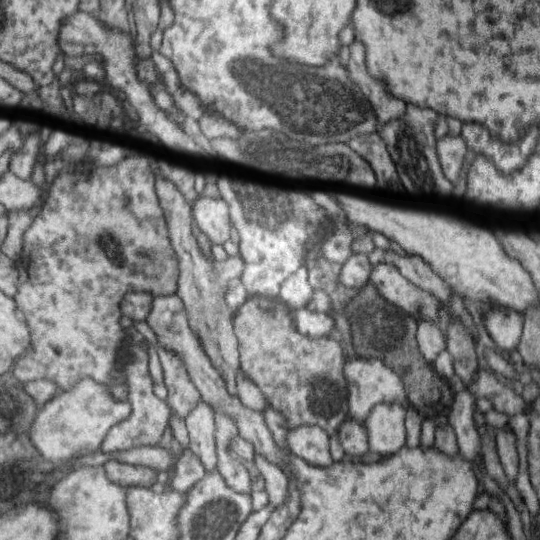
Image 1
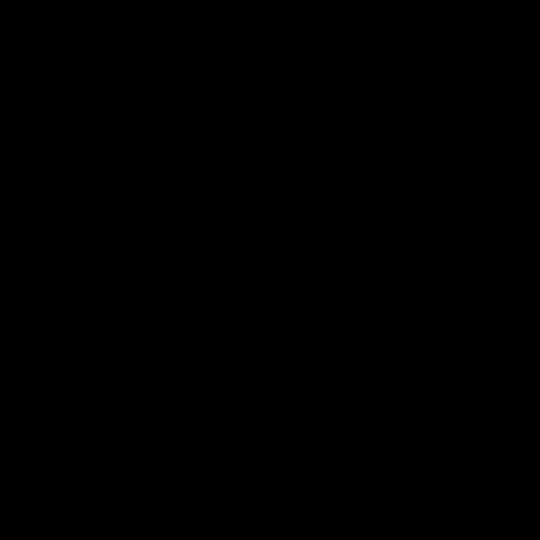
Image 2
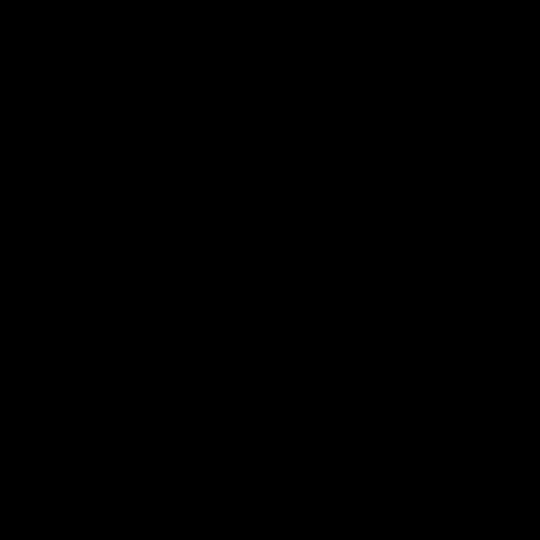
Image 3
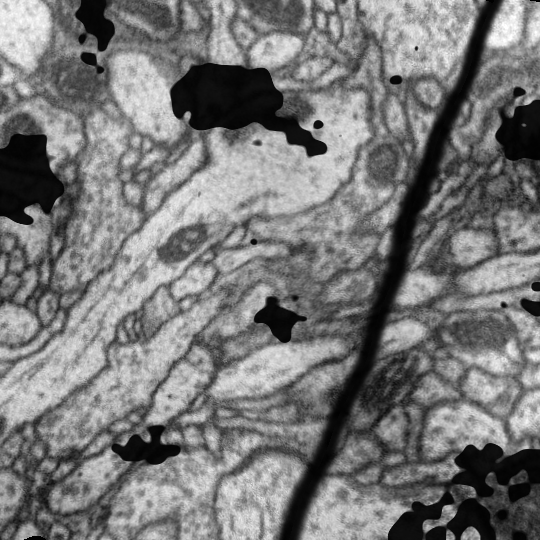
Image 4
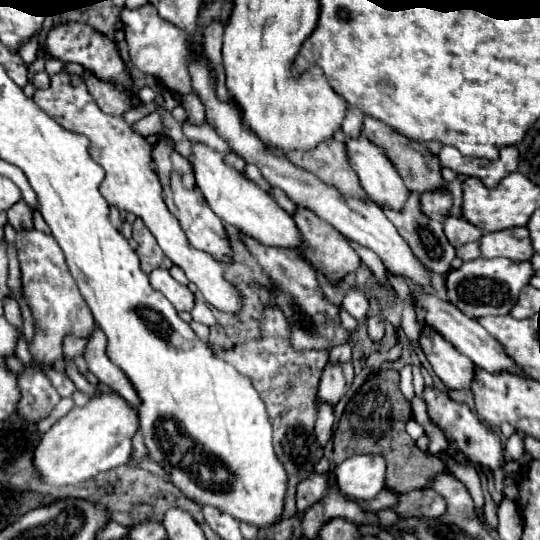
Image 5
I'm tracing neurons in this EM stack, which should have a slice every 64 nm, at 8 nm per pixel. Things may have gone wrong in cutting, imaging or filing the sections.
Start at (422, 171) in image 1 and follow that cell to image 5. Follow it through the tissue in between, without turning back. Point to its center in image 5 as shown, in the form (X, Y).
(427, 239)

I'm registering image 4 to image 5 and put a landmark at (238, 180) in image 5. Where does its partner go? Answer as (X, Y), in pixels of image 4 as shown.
(240, 399)

